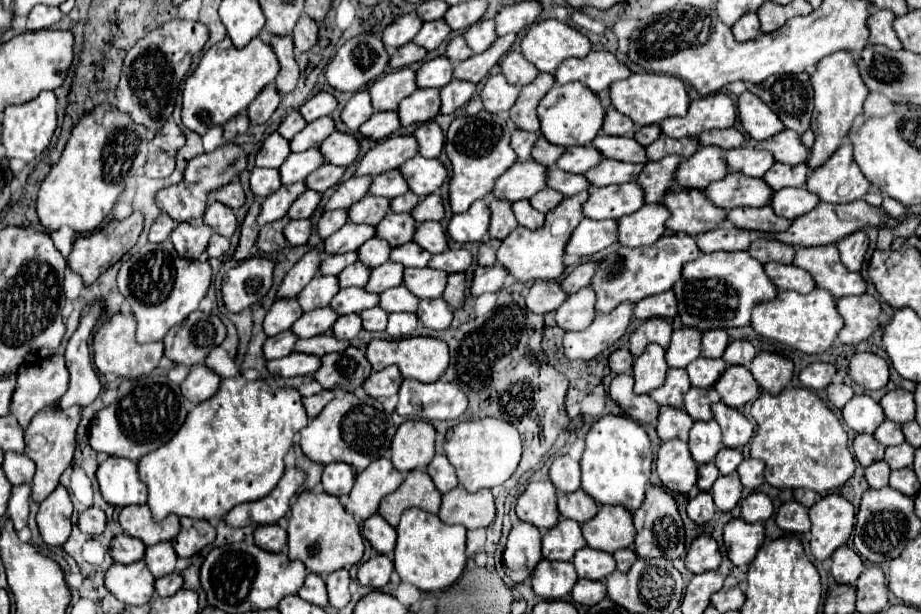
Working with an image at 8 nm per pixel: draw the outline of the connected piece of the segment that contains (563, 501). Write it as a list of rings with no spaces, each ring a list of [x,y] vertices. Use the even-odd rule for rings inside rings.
[[[576,490],[570,494],[558,496],[558,512],[564,518],[570,518],[570,520],[576,520],[578,524],[584,524],[586,520],[596,516],[598,504],[584,490]]]

